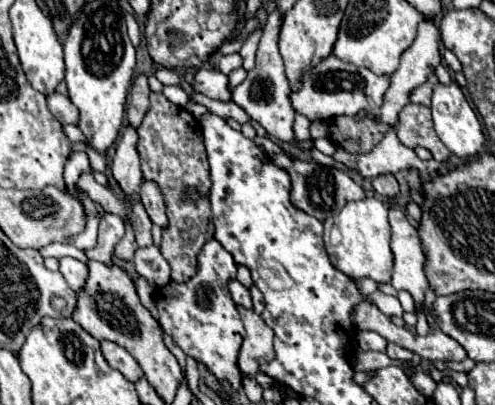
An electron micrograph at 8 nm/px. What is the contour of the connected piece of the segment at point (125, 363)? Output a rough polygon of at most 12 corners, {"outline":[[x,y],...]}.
{"outline":[[102,341],[102,355],[134,383],[144,377],[136,359],[124,347]]}

